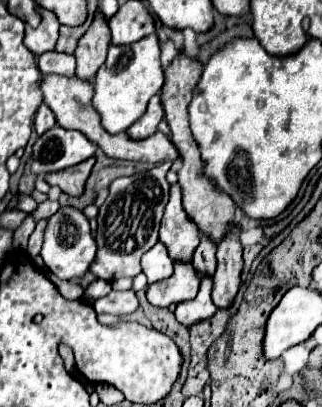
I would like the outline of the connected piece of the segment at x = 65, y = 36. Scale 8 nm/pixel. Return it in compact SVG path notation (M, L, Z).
M88 19L82 27L60 27L60 37L58 37L58 43L56 43L56 51L60 53L74 53L76 45L78 45L78 39L88 31L92 19Z

